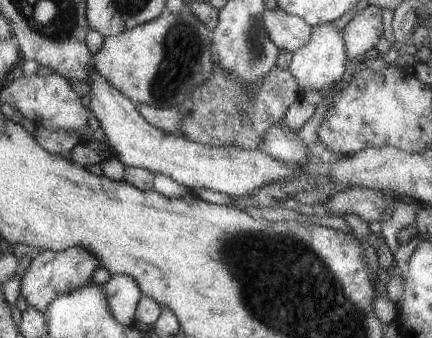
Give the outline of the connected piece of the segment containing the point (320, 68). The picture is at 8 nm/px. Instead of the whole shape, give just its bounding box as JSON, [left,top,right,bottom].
[289,24,347,92]

